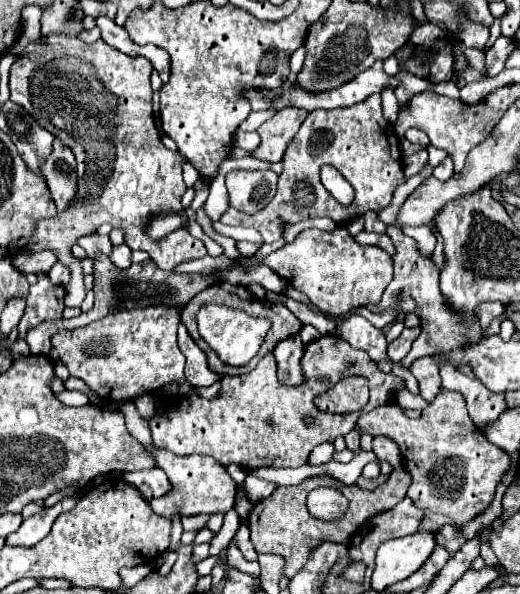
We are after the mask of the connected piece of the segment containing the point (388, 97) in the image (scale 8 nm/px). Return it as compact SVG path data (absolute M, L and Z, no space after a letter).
M390 88L384 90L381 92L381 98L383 116L388 123L392 124L396 121L399 112L399 105L394 91Z

